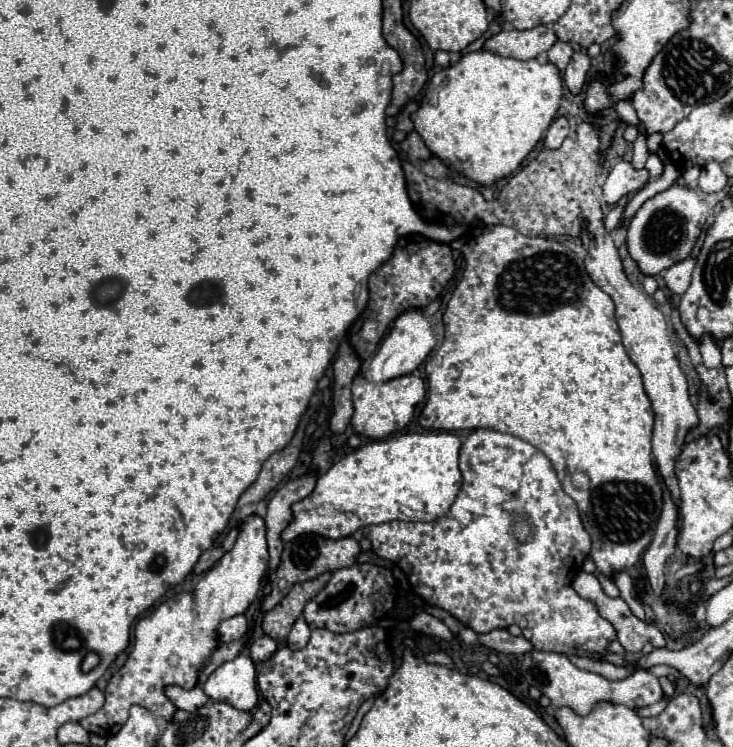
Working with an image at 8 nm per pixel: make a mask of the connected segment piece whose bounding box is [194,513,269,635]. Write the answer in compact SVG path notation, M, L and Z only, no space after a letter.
M256 513L240 519L238 523L238 539L230 551L224 553L224 557L202 575L200 583L194 589L194 633L196 635L210 635L218 629L222 619L240 615L248 609L248 605L254 601L256 593L260 591L262 577L266 573L269 553L266 547L266 527L264 519Z

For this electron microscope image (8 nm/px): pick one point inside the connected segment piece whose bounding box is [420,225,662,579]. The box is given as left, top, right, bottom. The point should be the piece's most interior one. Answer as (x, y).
(532, 349)

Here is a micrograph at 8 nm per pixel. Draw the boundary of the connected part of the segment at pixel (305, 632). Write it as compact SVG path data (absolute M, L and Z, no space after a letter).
M300 617L294 623L294 627L292 627L292 631L290 631L288 639L286 639L288 641L288 647L290 649L302 649L302 647L308 645L308 639L310 639L310 627L306 625L304 617Z

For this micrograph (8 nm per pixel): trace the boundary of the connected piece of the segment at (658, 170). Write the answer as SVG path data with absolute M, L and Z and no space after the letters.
M650 155L650 157L648 157L648 161L646 161L646 169L648 169L650 177L652 177L652 179L656 179L656 177L660 177L660 175L662 175L664 165L662 165L662 161L660 161L656 155Z

